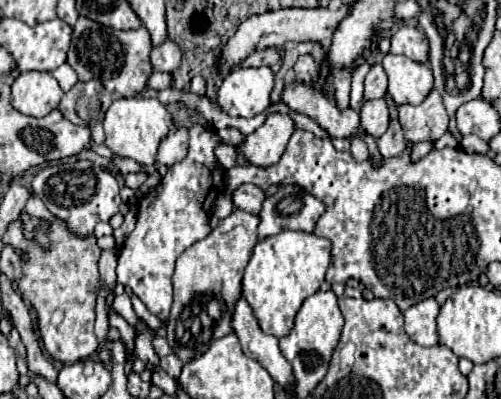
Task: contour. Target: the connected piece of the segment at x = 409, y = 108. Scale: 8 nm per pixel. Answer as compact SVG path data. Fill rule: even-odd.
M436 89L420 105L402 105L398 109L398 121L410 143L436 141L448 131L448 113Z

